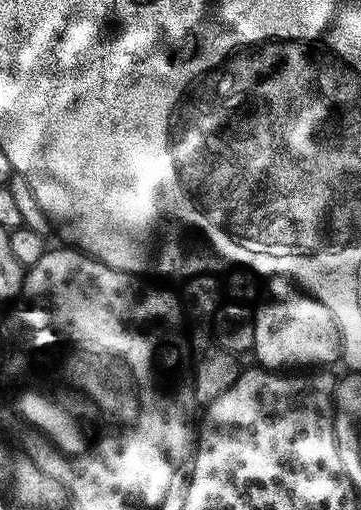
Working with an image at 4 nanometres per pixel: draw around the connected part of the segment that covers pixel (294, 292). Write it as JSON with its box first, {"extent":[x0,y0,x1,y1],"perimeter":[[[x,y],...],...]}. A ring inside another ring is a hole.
{"extent":[252,287,342,370],"perimeter":[[[297,287],[282,288],[275,300],[267,304],[257,305],[254,313],[256,338],[252,349],[257,363],[263,368],[271,370],[289,369],[289,364],[306,364],[302,366],[334,366],[342,360],[342,335],[340,326],[324,306],[311,296],[309,292]]]}

